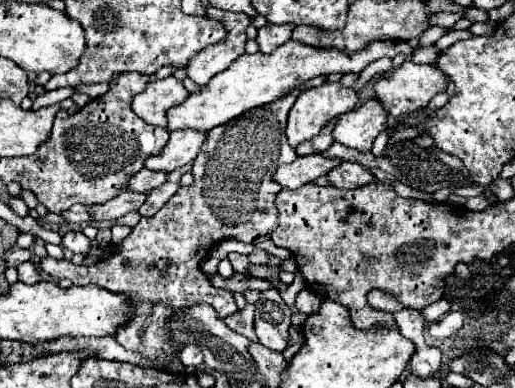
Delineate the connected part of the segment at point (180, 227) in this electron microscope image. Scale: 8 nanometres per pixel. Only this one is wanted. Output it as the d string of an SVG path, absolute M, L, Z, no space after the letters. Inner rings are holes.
M293 90L291 94L283 96L279 102L273 102L269 106L249 110L241 118L235 118L233 122L227 122L225 126L217 126L209 130L207 142L203 144L199 156L193 160L193 176L195 182L191 186L181 186L173 198L165 202L165 206L151 218L141 218L139 224L133 228L133 232L123 240L121 252L111 254L107 260L97 262L97 266L76 266L65 259L57 260L45 257L41 260L42 270L57 279L70 279L75 286L79 284L99 284L101 288L109 292L121 292L127 294L135 304L135 316L131 322L127 322L119 332L115 334L117 342L131 350L139 352L143 358L147 358L153 368L165 370L171 358L175 358L181 352L181 344L175 344L171 340L171 330L167 326L169 316L173 316L177 310L191 308L195 304L211 304L217 312L217 316L223 320L227 314L233 314L237 310L237 304L233 300L233 294L227 290L213 288L205 274L199 268L199 262L205 260L211 246L219 240L237 238L247 244L261 244L265 242L271 232L277 228L277 208L275 208L275 196L279 194L281 186L273 180L273 174L277 166L293 162L297 158L295 148L287 144L285 138L285 126L287 126L287 114L297 100L301 92Z

